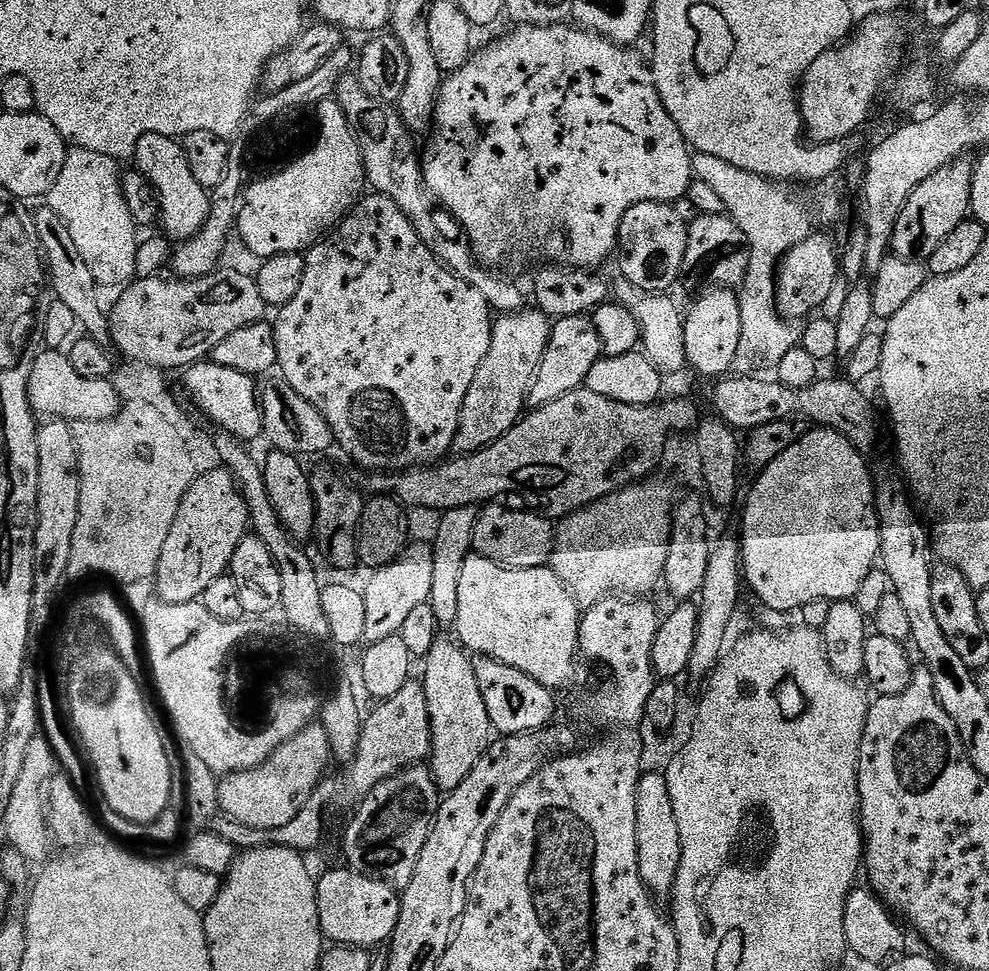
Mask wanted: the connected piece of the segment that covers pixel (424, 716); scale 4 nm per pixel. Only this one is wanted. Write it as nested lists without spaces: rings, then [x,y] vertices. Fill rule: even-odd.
[[[410,678],[398,694],[389,700],[381,700],[375,705],[372,713],[363,717],[360,725],[360,741],[354,758],[347,761],[344,776],[336,776],[321,780],[310,794],[306,806],[298,810],[298,818],[286,822],[286,826],[278,826],[274,830],[258,830],[250,826],[242,826],[227,818],[215,821],[214,830],[226,842],[230,842],[238,850],[253,848],[289,848],[301,854],[309,854],[324,840],[324,831],[328,828],[328,819],[336,816],[347,804],[355,805],[391,776],[413,766],[420,766],[432,755],[432,719],[430,706],[426,706],[426,690],[419,679]]]

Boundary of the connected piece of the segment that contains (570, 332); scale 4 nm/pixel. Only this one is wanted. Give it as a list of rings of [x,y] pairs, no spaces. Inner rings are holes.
[[[591,315],[562,316],[552,324],[552,333],[546,346],[546,354],[542,354],[542,362],[536,371],[532,388],[528,392],[529,409],[535,410],[550,402],[558,402],[558,398],[566,398],[574,390],[585,387],[590,369],[604,355],[604,347],[598,338],[598,330],[594,326]]]

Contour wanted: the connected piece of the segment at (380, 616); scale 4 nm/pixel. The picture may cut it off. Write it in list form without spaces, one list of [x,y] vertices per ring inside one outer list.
[[[427,543],[409,547],[393,564],[375,569],[363,589],[366,602],[366,634],[364,644],[382,642],[382,638],[399,636],[406,617],[418,606],[428,602],[430,586],[434,579],[434,554]]]

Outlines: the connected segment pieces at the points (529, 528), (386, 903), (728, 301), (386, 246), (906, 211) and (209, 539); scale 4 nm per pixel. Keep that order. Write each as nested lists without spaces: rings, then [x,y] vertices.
[[[496,502],[489,503],[477,515],[472,539],[475,555],[490,558],[495,564],[501,564],[507,568],[545,567],[551,561],[552,549],[556,547],[553,521],[545,518],[539,511],[536,511],[537,513],[515,512],[512,508],[499,508],[500,506]]]
[[[341,866],[316,881],[316,901],[320,931],[325,941],[346,948],[375,949],[375,944],[391,941],[400,913],[401,893],[386,882],[363,876]]]
[[[719,286],[696,300],[692,309],[687,309],[684,322],[686,334],[687,367],[700,376],[724,378],[735,369],[738,344],[742,342],[742,310],[739,295],[731,288]]]
[[[379,194],[365,195],[331,235],[313,244],[304,256],[304,265],[306,274],[302,274],[302,290],[298,290],[298,294],[285,308],[275,313],[276,362],[278,372],[284,375],[281,376],[283,383],[302,394],[306,402],[313,404],[331,426],[335,443],[339,447],[341,444],[362,467],[372,468],[368,470],[373,473],[399,474],[443,461],[453,451],[452,443],[460,425],[462,406],[466,402],[470,382],[474,382],[474,374],[478,374],[478,366],[482,366],[482,358],[486,358],[486,350],[490,350],[494,313],[488,307],[486,298],[482,298],[474,286],[443,268],[422,238],[418,238],[414,226],[410,226],[410,218],[402,214],[394,201]]]
[[[961,158],[947,164],[938,174],[926,178],[914,194],[906,202],[902,214],[898,218],[898,226],[894,226],[891,251],[903,260],[919,260],[927,262],[946,242],[946,234],[954,234],[954,230],[964,220],[969,219],[972,211],[972,169],[973,161]]]
[[[219,471],[208,472],[205,476],[203,473],[192,483],[192,489],[184,495],[174,526],[170,526],[154,577],[156,592],[160,595],[157,597],[163,603],[190,604],[199,601],[206,586],[229,571],[238,542],[249,535],[248,503],[244,501],[231,472]]]

